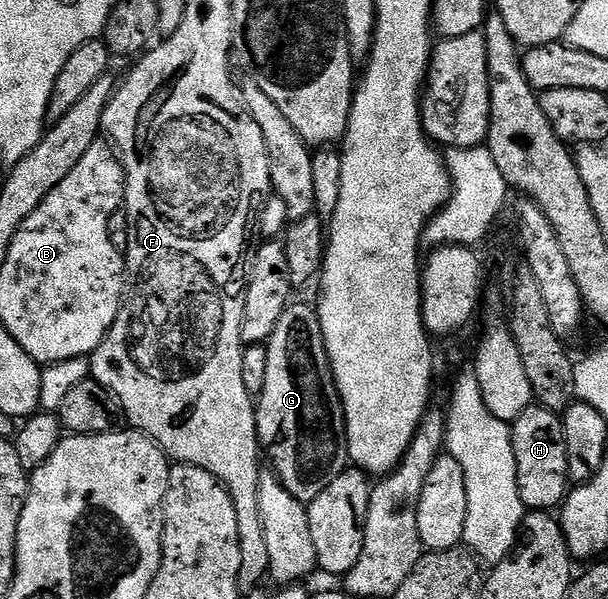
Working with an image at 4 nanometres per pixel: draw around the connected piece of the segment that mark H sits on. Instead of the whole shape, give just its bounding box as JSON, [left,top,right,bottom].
[511,403,570,511]

